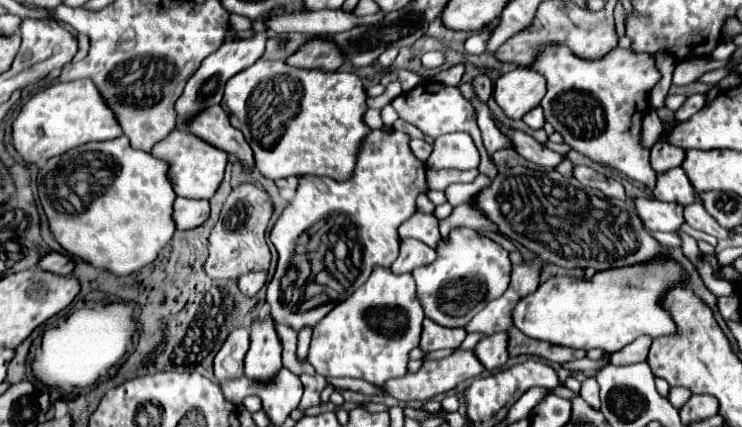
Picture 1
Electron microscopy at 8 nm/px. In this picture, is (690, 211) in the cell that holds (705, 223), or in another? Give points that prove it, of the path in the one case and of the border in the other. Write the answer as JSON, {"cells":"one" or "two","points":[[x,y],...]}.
{"cells":"one","points":[[698,215]]}

